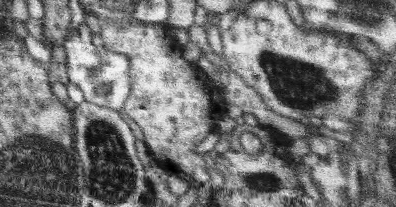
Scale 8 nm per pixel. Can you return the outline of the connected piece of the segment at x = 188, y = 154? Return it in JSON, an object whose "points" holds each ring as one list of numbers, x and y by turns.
{"points":[[128,19,118,23,106,22,102,24,99,36,103,40,103,48,129,58,132,82,129,96,122,106,123,112,141,127,150,154,169,174,196,184,209,182,211,177,206,171,208,158,199,156,194,150,209,133,218,128,219,120,225,114,221,89,195,63,183,57,183,46,163,23,135,23]]}

